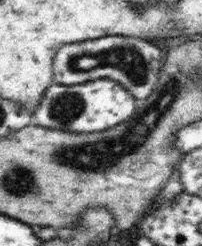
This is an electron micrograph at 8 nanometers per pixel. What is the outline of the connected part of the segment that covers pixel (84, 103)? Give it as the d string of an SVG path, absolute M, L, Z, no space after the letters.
M110 79L91 80L72 87L54 82L50 88L45 89L44 94L41 104L33 112L41 127L61 131L84 133L105 131L130 119L138 106L138 100L127 89Z

